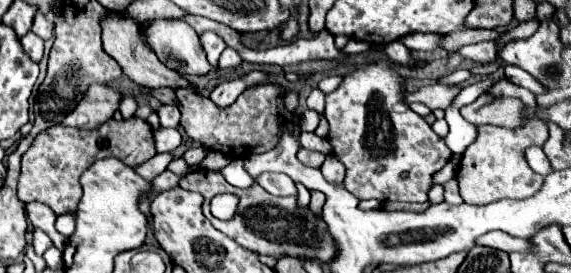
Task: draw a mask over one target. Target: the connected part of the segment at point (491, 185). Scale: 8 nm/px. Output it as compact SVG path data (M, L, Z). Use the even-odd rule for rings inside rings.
M531 118L523 128L497 128L497 126L479 126L475 142L465 150L457 182L459 194L467 204L489 204L501 198L529 198L541 186L543 178L535 174L525 158L525 150L529 146L543 146L549 138L547 124L539 118Z

